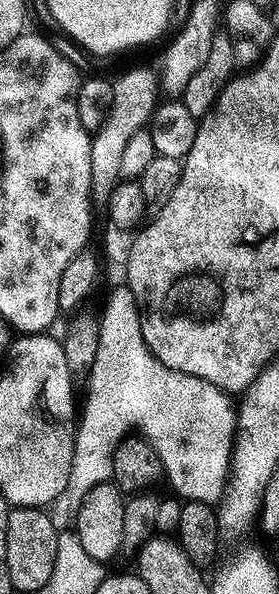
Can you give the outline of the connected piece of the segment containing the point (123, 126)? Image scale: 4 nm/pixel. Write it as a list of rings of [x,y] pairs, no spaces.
[[[130,68],[117,81],[112,84],[112,102],[110,113],[106,116],[98,131],[90,137],[90,157],[92,158],[92,180],[90,198],[95,205],[105,206],[112,190],[120,182],[121,155],[124,146],[132,134],[143,131],[149,125],[150,117],[158,104],[158,91],[160,80],[150,68]]]

